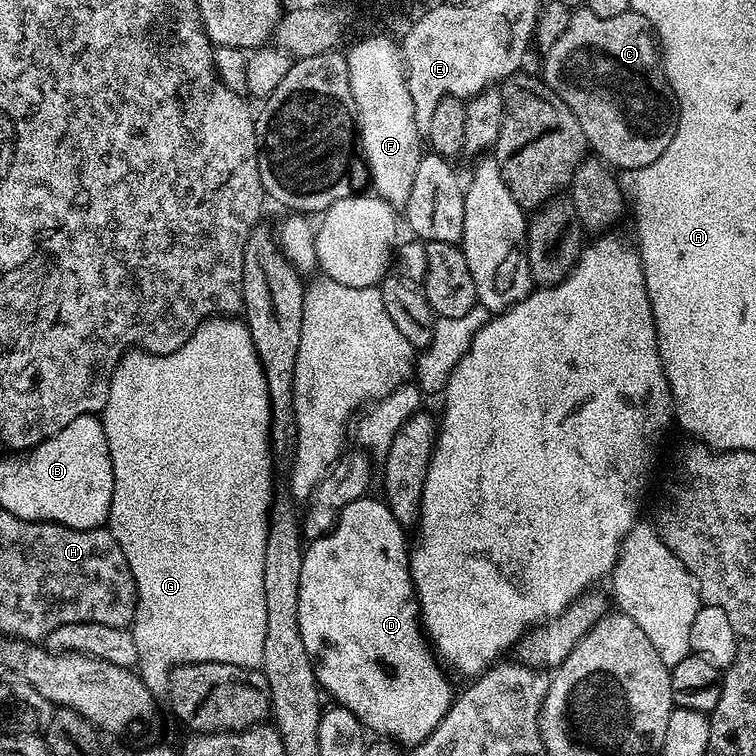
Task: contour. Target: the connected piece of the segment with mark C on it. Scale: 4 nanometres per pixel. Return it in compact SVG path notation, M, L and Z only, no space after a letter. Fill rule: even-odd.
M587 6L573 11L570 26L562 38L546 50L542 79L562 98L564 105L578 118L578 126L588 139L589 149L605 164L616 170L631 170L650 166L670 146L676 133L676 96L668 84L662 67L658 41L647 18L637 12L618 14L618 18L598 18ZM660 120L660 132L652 132Z

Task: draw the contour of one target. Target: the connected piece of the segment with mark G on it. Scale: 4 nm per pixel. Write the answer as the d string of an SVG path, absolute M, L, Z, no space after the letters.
M217 314L205 320L179 350L165 356L157 356L148 350L125 352L112 375L110 394L102 413L106 442L110 446L110 462L114 466L114 494L106 527L118 546L122 546L122 554L126 554L130 574L136 583L138 624L144 628L153 624L158 631L168 635L164 640L164 648L168 652L145 647L138 654L138 675L154 694L159 693L159 688L160 691L167 689L168 673L178 664L222 662L243 668L260 668L262 665L262 642L266 642L266 594L262 590L262 562L266 558L268 514L272 511L274 499L274 492L271 492L273 449L265 437L267 405L264 380L261 379L263 366L251 338L251 327L236 319L240 318Z

